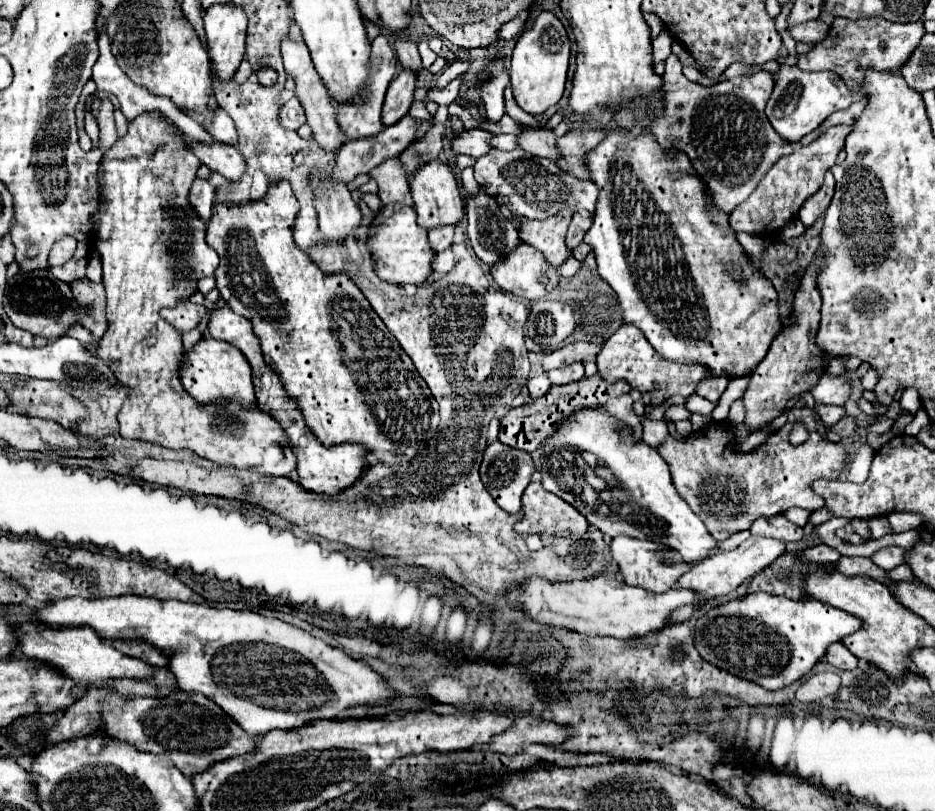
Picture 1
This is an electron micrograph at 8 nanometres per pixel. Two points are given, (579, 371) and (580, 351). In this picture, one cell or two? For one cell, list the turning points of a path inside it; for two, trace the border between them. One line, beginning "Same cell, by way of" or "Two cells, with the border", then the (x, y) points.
Two cells, with the border (546, 373), (548, 371), (557, 368), (562, 368), (563, 366), (568, 366), (574, 363), (584, 363)

